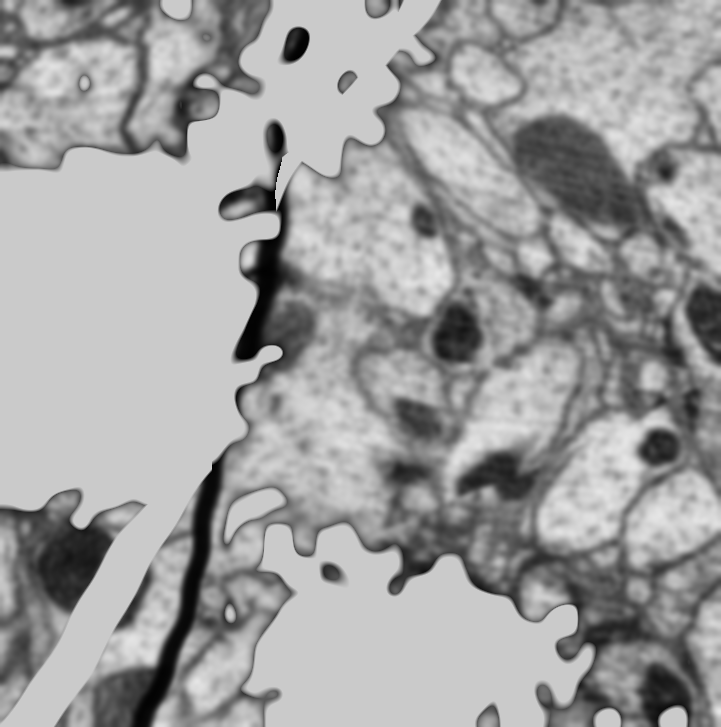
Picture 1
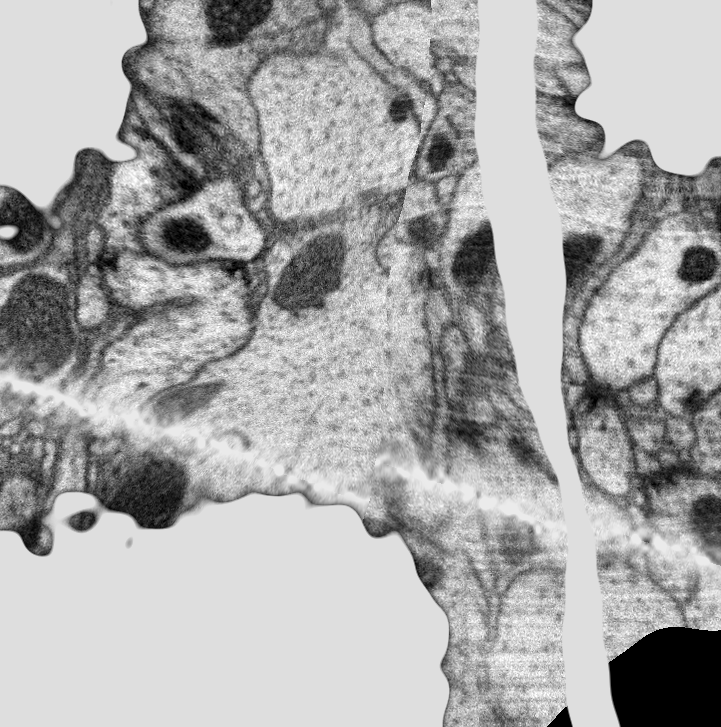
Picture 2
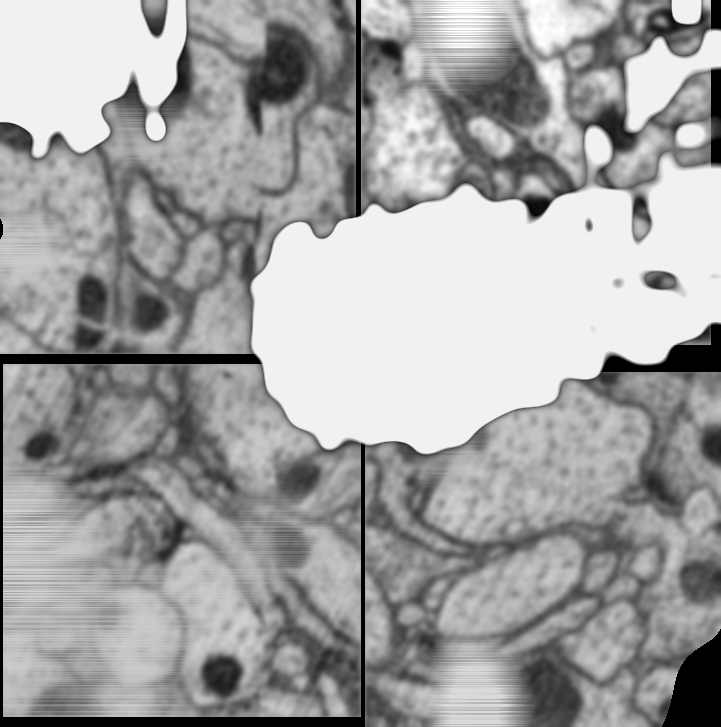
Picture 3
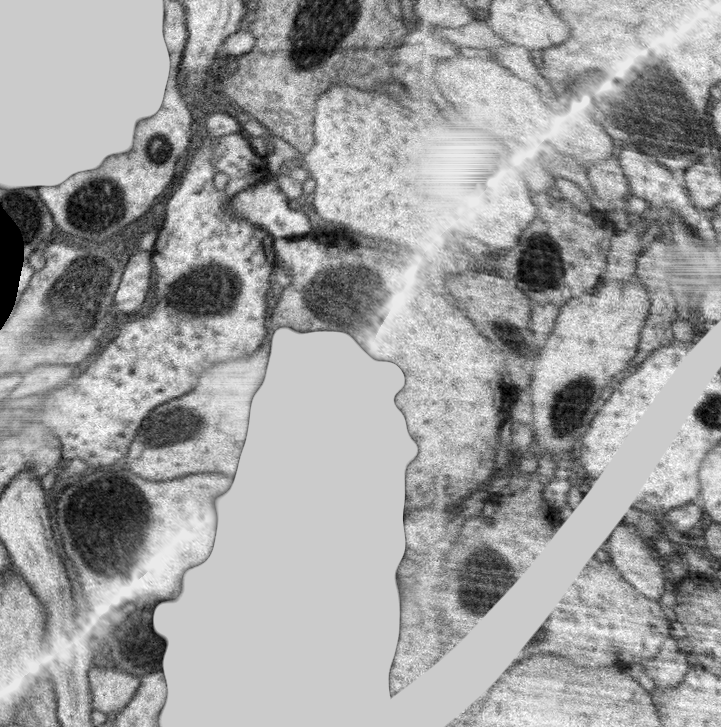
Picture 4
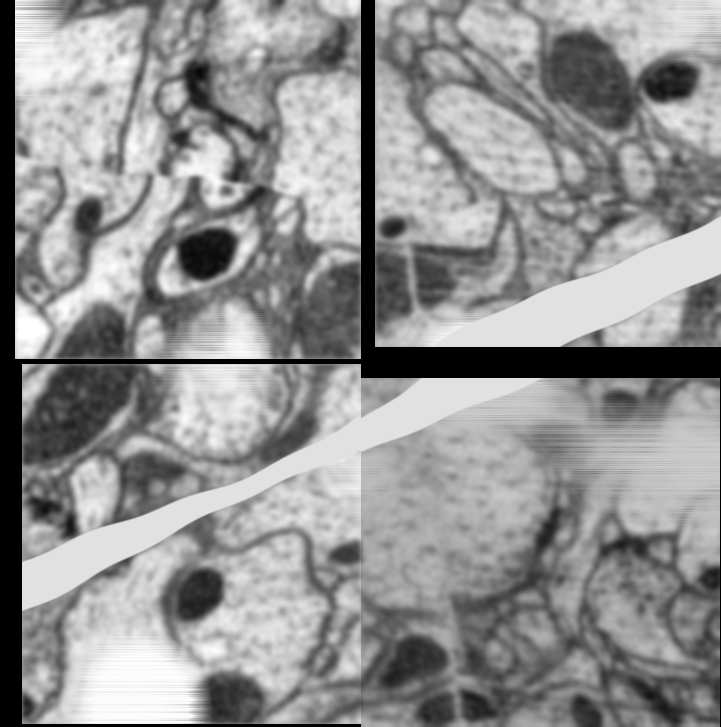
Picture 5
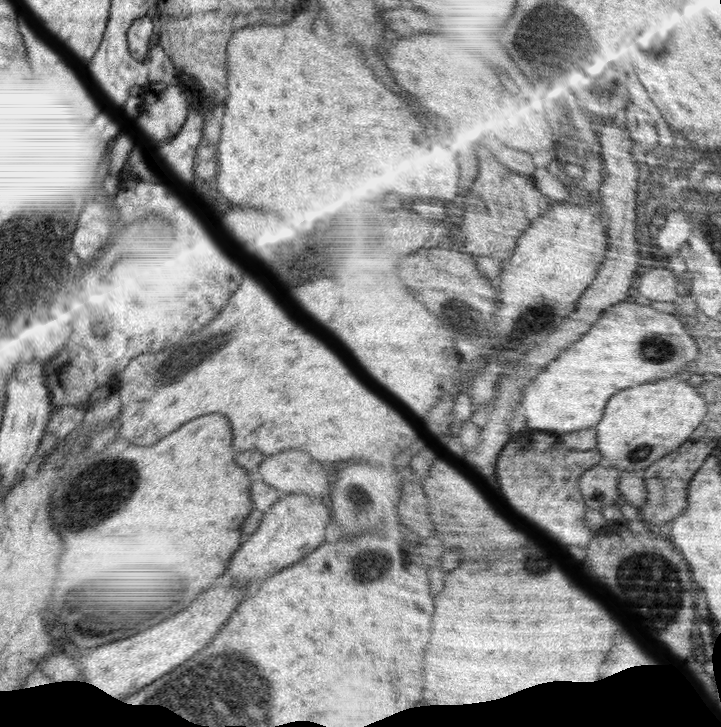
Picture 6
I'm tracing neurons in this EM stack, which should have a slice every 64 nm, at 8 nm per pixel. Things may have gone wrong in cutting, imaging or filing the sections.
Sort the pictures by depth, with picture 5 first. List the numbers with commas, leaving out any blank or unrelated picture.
5, 3, 6, 2, 1, 4

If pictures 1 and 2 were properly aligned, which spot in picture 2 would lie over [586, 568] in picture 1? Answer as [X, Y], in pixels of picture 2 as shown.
[628, 409]

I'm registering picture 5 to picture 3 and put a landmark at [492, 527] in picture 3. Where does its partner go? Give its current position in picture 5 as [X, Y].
[439, 177]

